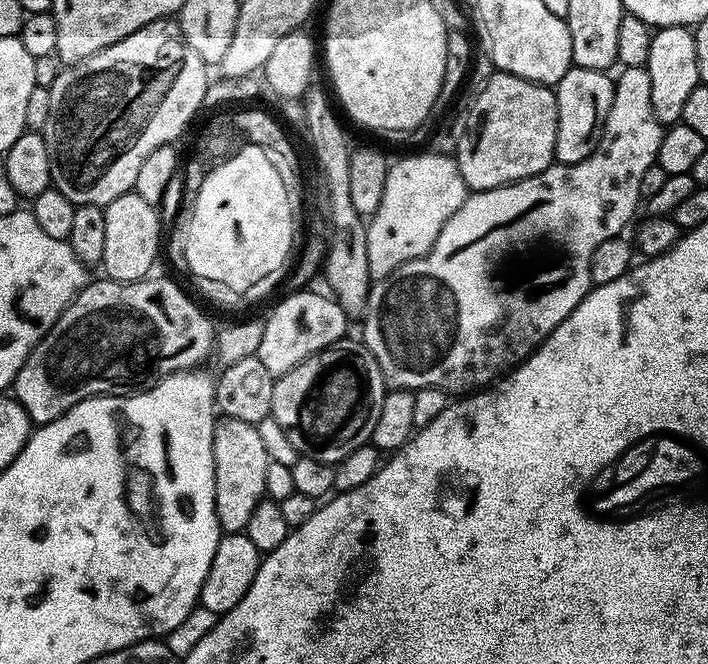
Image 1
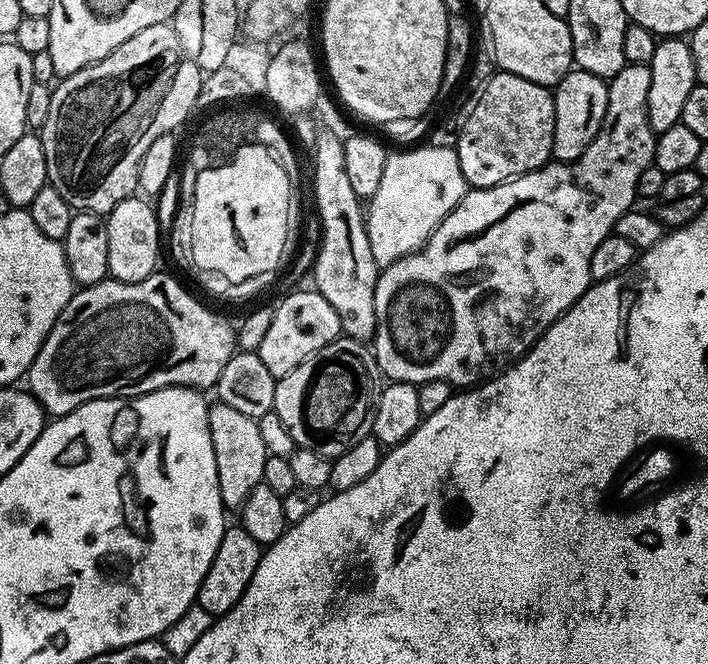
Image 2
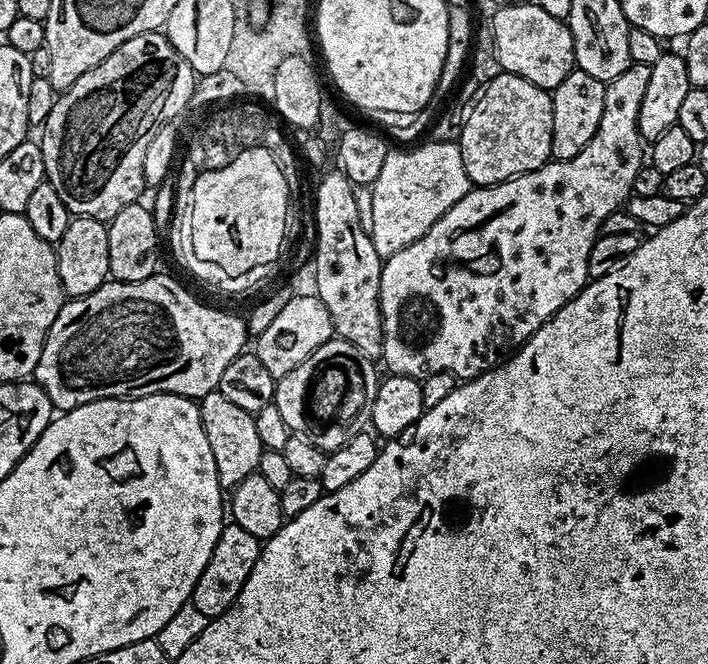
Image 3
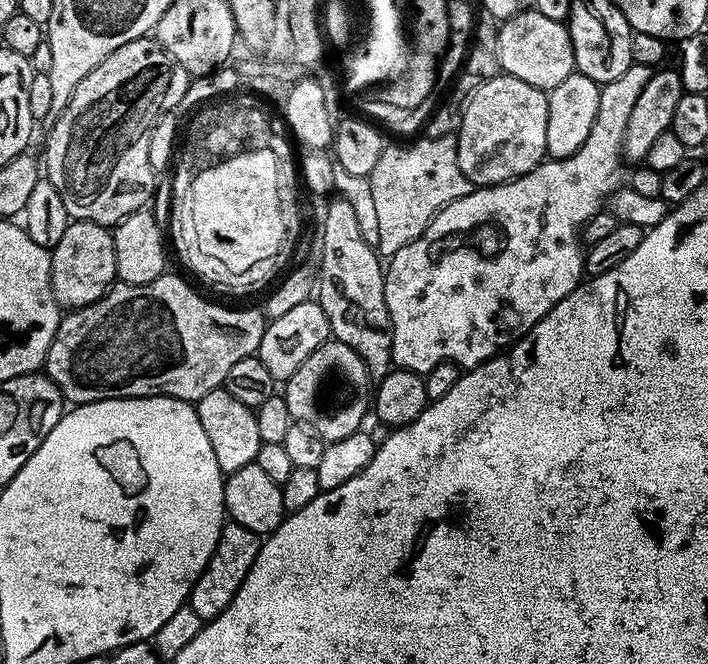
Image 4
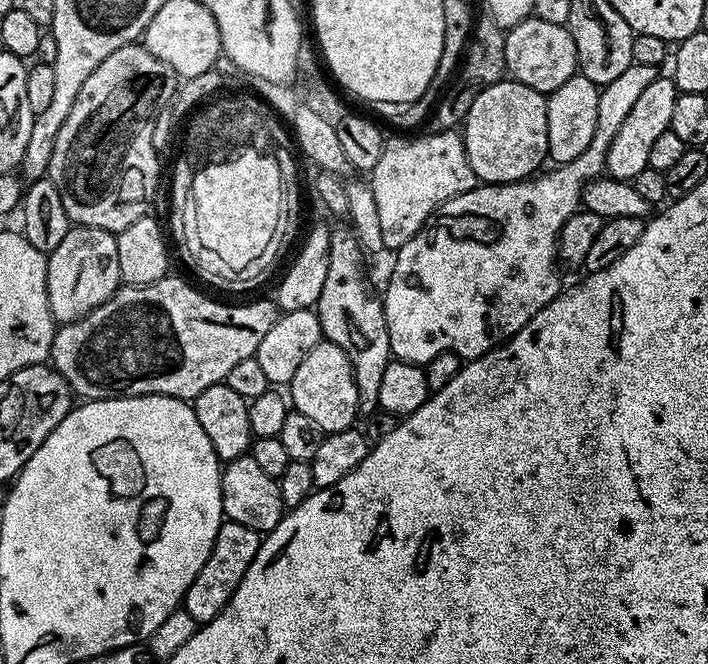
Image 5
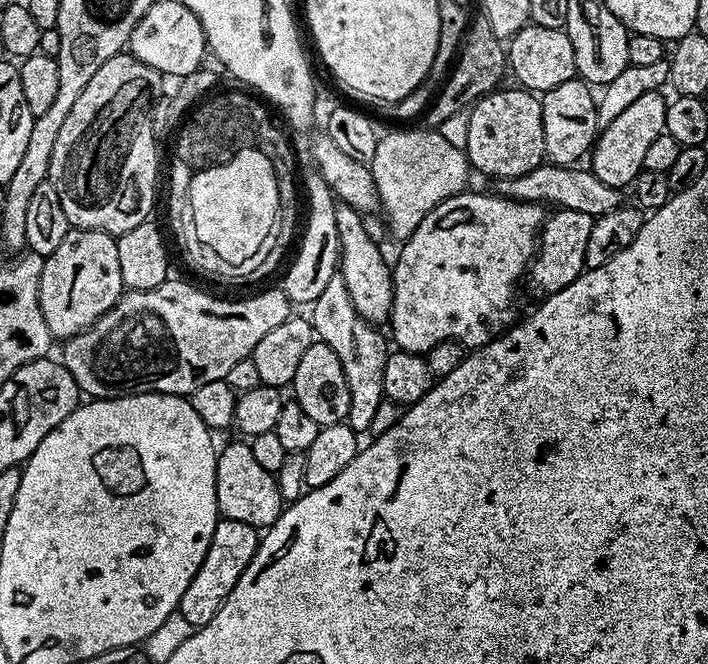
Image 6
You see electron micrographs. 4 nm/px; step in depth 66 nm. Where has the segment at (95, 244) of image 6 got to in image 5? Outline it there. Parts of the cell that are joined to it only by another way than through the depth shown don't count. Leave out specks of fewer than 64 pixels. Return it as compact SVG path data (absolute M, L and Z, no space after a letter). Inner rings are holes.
M83 226L69 227L66 238L58 242L52 252L47 253L48 273L46 274L46 290L52 318L57 322L80 320L90 310L102 306L121 287L122 281L118 270L118 246L116 236L101 228L86 228Z

